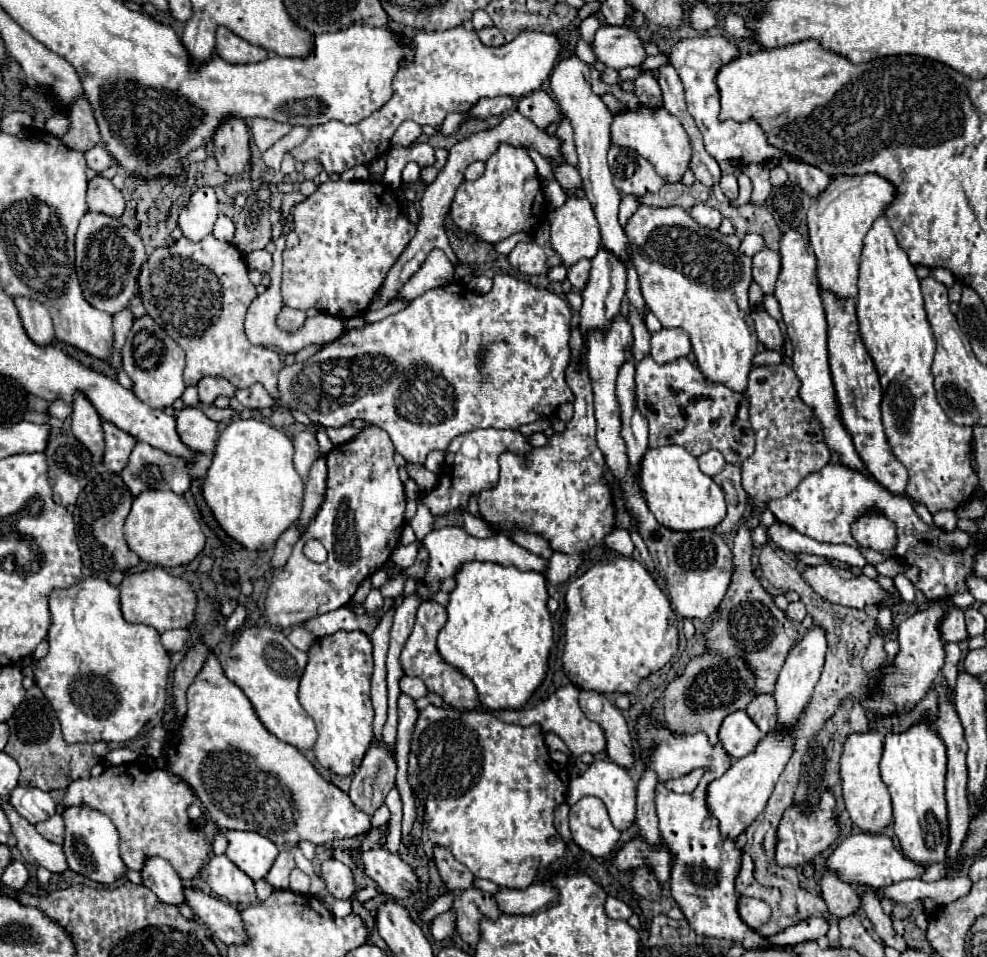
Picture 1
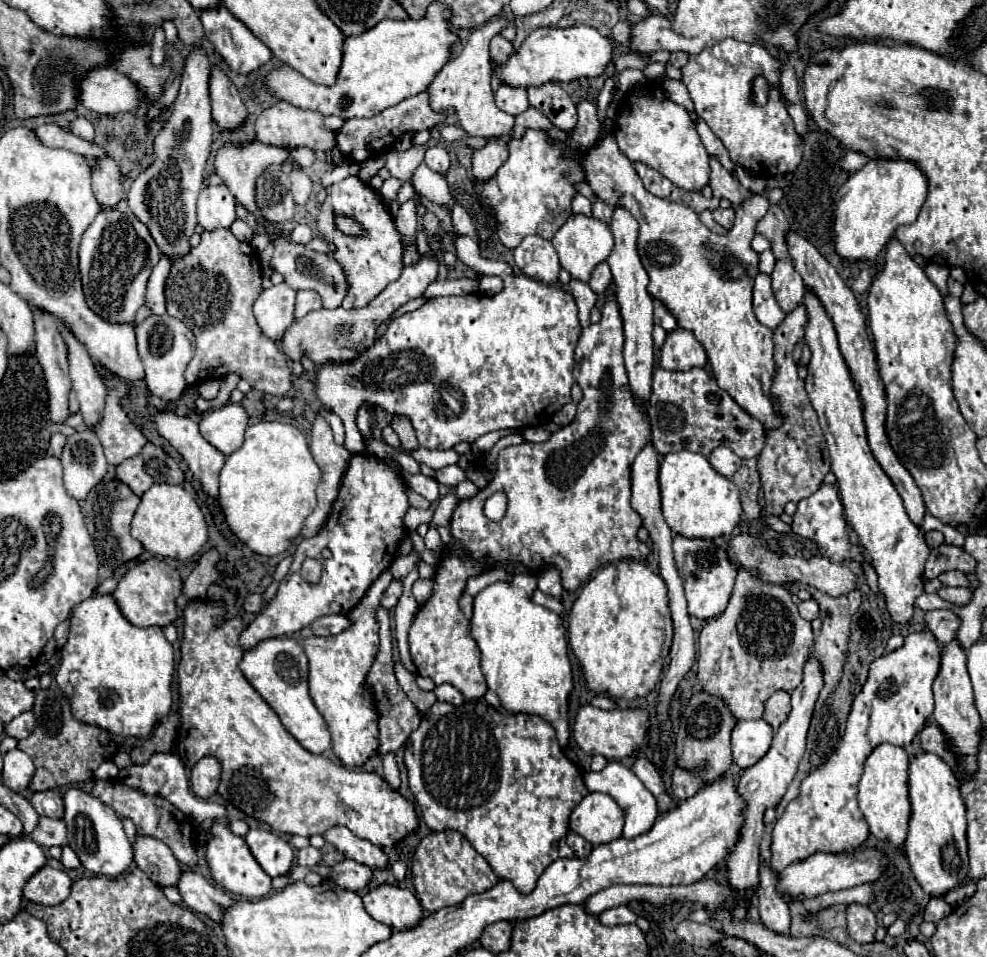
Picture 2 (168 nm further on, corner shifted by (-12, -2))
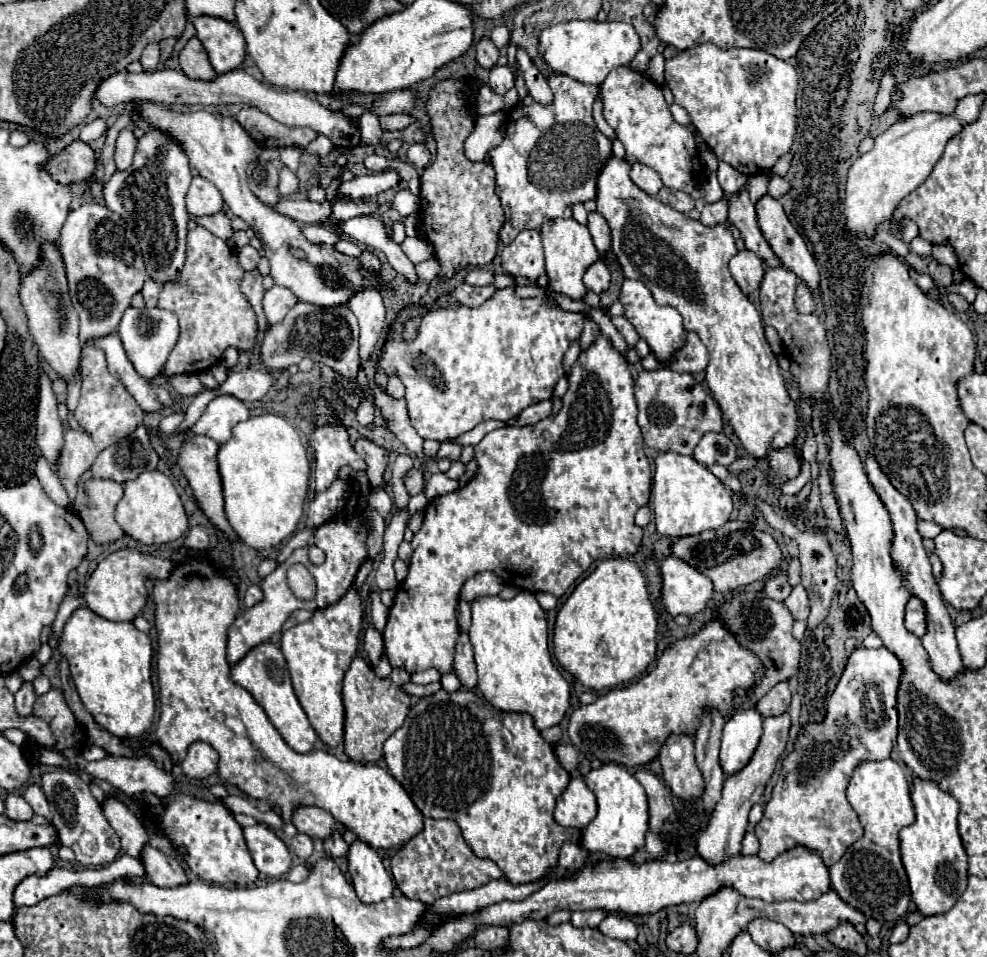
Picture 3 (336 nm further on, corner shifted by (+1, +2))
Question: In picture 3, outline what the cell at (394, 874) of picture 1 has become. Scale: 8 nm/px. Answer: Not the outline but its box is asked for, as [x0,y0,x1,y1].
[292,804,344,838]

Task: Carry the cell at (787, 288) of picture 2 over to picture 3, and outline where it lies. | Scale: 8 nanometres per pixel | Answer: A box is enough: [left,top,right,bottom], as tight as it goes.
[760,268,830,400]

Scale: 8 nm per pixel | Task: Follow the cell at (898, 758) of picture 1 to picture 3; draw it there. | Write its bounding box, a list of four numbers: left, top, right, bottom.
[900,778,968,916]

